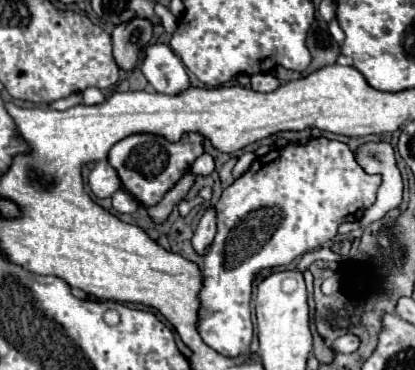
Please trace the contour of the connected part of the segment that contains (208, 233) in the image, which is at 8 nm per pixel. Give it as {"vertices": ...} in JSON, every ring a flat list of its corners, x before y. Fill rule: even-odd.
{"vertices":[[209,207,205,211,205,215,201,217,199,227,197,227,195,235,193,235,193,249,197,253,203,253,205,247,211,245,215,233,217,233,217,211,215,211,215,207]]}

